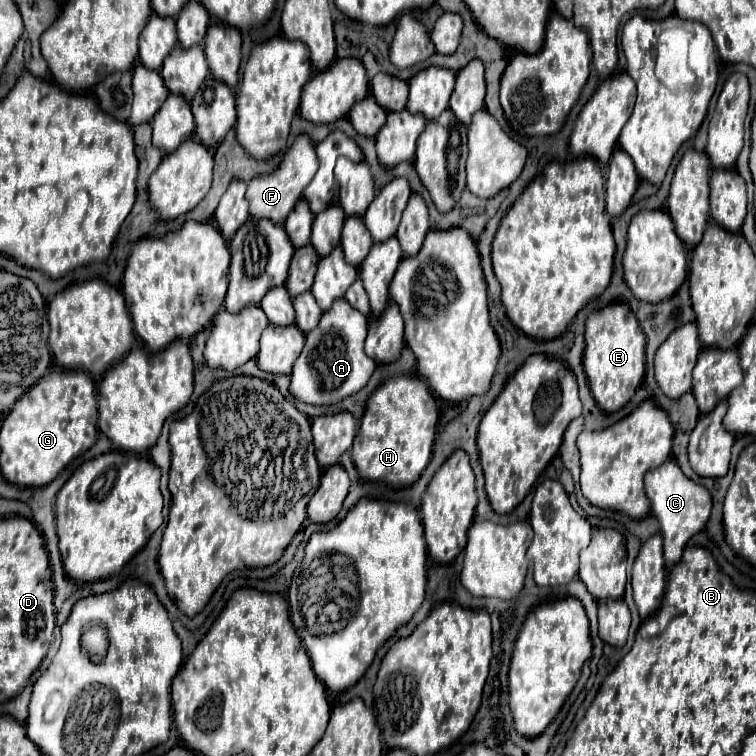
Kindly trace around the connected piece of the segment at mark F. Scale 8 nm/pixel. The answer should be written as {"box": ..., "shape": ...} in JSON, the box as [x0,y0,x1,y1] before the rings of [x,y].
{"box":[246,136,318,222],"shape":[[[298,136],[292,148],[286,152],[282,166],[276,172],[268,176],[258,176],[248,184],[246,198],[250,202],[250,216],[256,220],[268,218],[272,222],[282,222],[288,216],[288,212],[294,208],[294,204],[302,198],[304,188],[314,178],[316,170],[318,170],[318,158],[314,152],[314,144],[308,140],[308,136]]]}

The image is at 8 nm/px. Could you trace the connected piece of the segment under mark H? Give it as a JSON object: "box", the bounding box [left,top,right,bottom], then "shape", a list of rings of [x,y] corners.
{"box":[352,376,438,488],"shape":[[[394,376],[380,384],[368,398],[360,432],[352,446],[352,460],[360,478],[408,488],[430,462],[436,422],[438,404],[422,378]]]}

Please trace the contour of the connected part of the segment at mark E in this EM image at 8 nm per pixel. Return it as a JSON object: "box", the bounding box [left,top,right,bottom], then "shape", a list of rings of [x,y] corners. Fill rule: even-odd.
{"box":[584,304,644,412],"shape":[[[610,304],[586,320],[584,370],[592,396],[604,412],[618,412],[636,392],[644,378],[644,332],[628,304]]]}

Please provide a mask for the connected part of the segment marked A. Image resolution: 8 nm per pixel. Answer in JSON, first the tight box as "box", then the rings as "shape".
{"box":[290,298,376,406],"shape":[[[344,298],[322,314],[316,330],[306,334],[306,344],[290,376],[290,394],[312,406],[330,406],[356,394],[370,380],[376,362],[364,354],[364,336],[368,334],[368,316],[352,308]]]}

